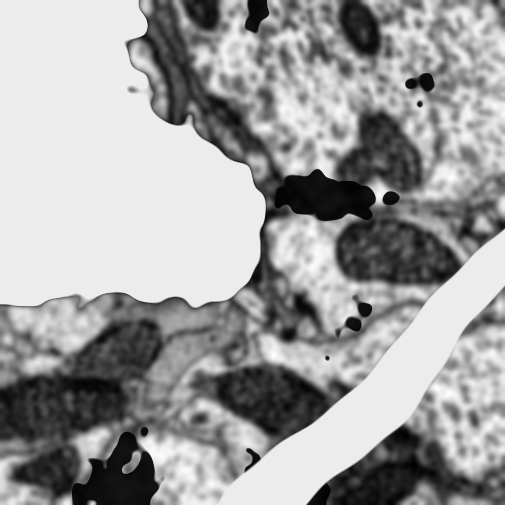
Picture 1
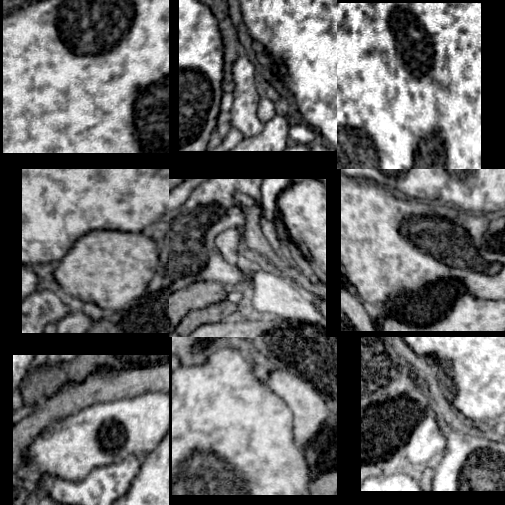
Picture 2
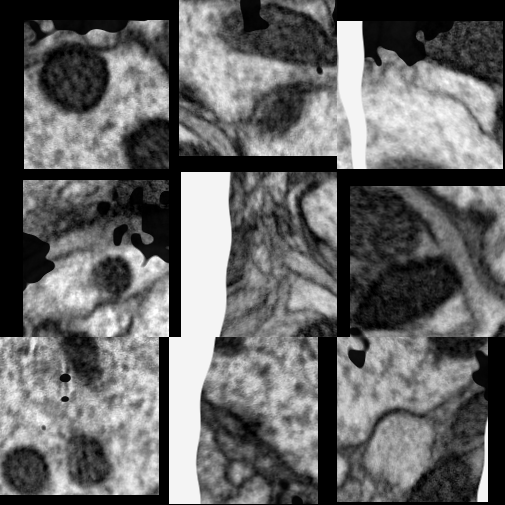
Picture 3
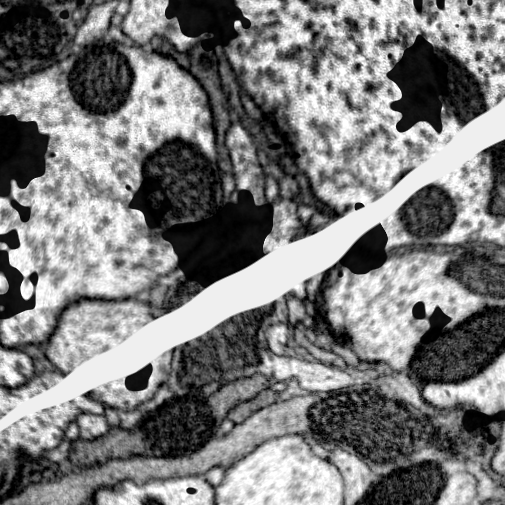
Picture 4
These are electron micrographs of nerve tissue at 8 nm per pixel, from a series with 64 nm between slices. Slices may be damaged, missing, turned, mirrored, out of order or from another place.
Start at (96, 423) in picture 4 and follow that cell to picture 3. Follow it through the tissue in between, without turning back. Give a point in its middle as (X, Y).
(76, 188)

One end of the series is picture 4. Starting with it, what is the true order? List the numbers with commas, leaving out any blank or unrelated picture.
4, 2, 3, 1

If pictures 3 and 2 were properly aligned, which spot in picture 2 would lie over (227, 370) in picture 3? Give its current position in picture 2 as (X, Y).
(265, 4)

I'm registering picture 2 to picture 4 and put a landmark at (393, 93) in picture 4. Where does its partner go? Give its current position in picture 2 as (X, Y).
(346, 55)

